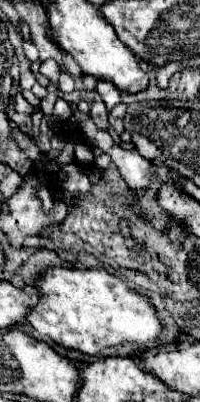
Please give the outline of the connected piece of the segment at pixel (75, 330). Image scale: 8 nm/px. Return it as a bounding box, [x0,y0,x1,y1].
[29,266,163,356]

